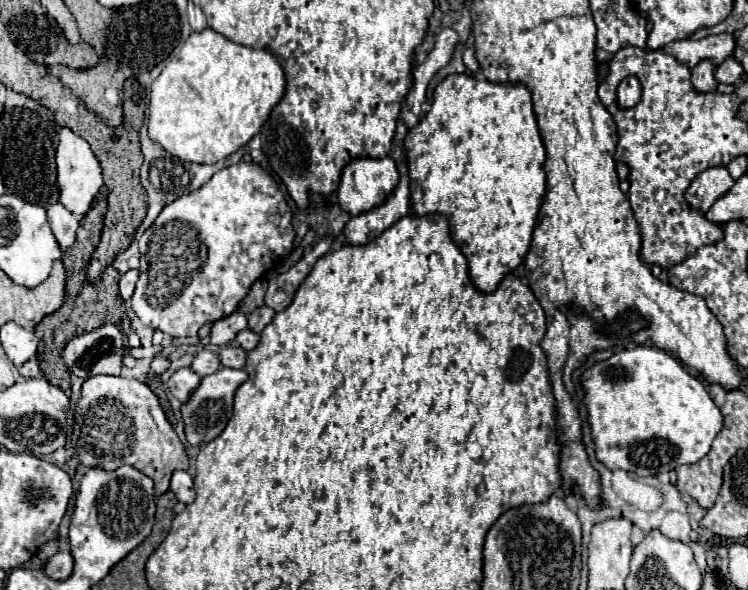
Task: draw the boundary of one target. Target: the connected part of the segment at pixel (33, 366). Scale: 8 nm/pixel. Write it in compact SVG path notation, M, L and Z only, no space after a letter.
M32 357L32 361L26 361L18 371L20 371L20 375L22 375L22 377L38 377L38 375L40 375L38 359L36 359L36 357Z

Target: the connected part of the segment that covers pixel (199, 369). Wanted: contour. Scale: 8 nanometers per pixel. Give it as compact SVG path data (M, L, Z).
M206 349L200 351L200 353L196 355L194 363L192 363L192 371L196 371L200 377L212 375L212 373L216 373L220 367L222 367L222 365L220 365L218 355L212 353L212 351L206 351Z

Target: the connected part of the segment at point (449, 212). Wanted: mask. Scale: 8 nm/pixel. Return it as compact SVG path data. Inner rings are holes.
M466 73L448 75L434 89L432 109L408 131L404 149L414 213L446 215L452 239L468 259L472 283L484 293L494 291L502 277L514 271L528 253L538 211L546 195L546 151L536 127L530 89L524 83L478 81Z

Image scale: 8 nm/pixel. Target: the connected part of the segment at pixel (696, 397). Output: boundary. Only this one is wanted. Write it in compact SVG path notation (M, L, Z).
M636 347L614 353L610 359L596 363L582 375L584 403L596 445L596 457L608 469L622 469L634 475L658 475L676 469L678 465L698 463L712 449L712 441L724 427L720 409L710 399L706 385L688 373L676 357L658 347Z

